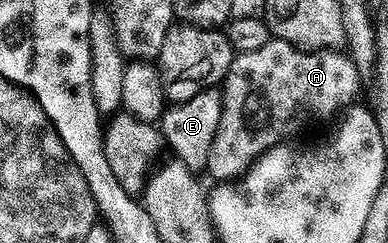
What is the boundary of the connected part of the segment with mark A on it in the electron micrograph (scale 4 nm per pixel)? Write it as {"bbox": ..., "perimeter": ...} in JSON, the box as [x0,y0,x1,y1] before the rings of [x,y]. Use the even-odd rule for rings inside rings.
{"bbox":[208,38,363,182],"perimeter":[[[271,38],[260,50],[236,53],[220,89],[221,117],[219,130],[215,130],[215,142],[211,142],[208,175],[213,175],[217,182],[233,182],[244,177],[262,156],[278,145],[292,141],[289,139],[308,124],[321,124],[336,112],[344,113],[354,103],[352,100],[361,84],[363,77],[355,62],[341,50],[320,48],[318,52],[310,52],[296,48],[291,42]]]}

